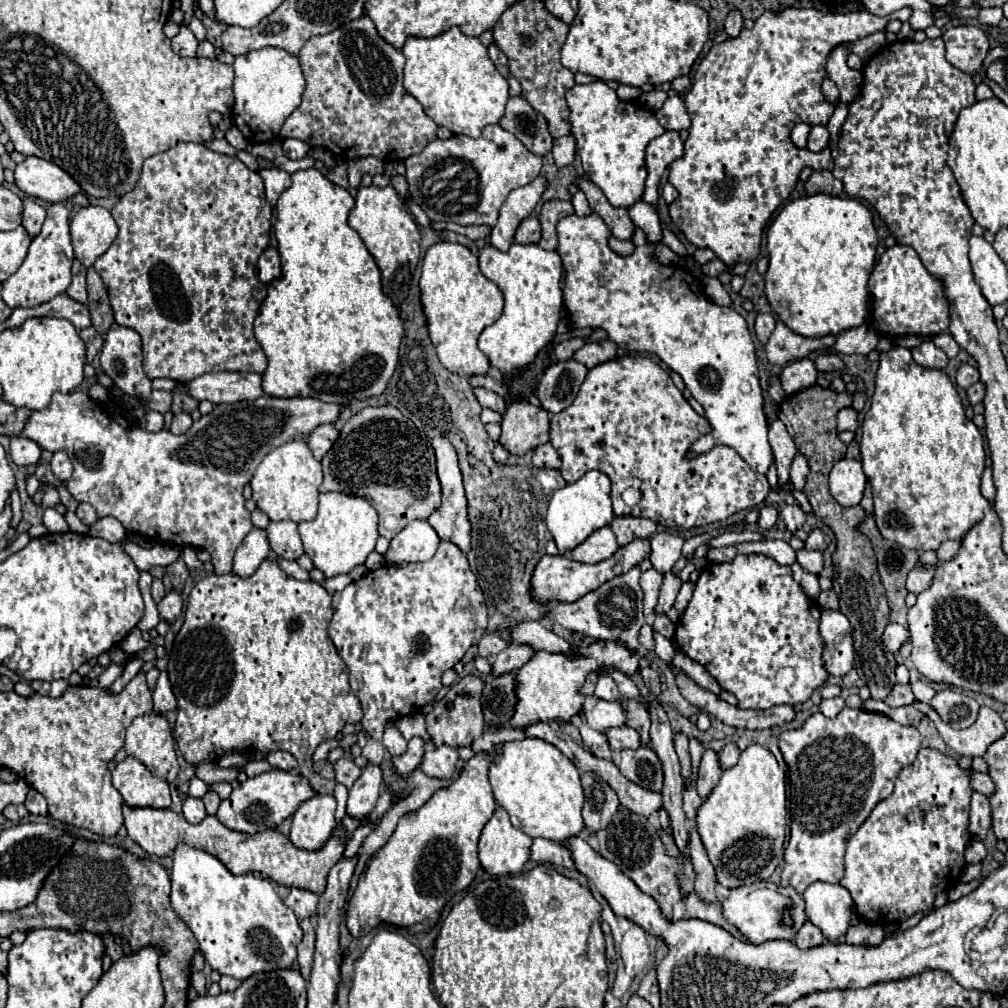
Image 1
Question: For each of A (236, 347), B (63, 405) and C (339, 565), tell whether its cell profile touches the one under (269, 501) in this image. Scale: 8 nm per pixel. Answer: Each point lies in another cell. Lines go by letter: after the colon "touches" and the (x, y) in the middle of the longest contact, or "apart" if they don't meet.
A: apart
B: touches (270, 451)
C: touches (317, 511)

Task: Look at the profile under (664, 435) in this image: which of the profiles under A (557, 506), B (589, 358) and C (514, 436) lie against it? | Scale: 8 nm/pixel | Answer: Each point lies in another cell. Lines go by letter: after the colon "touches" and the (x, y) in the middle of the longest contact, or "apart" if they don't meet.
A: touches (609, 480)
B: touches (603, 363)
C: touches (549, 428)

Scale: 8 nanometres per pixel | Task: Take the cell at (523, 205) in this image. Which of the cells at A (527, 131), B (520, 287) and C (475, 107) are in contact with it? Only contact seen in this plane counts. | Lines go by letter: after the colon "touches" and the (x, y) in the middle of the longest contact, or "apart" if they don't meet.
A: apart
B: touches (498, 248)
C: apart

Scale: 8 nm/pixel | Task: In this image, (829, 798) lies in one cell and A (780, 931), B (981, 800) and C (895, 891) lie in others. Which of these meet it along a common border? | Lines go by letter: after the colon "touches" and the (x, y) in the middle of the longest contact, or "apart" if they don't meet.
A: touches (792, 889)
B: apart
C: touches (871, 811)

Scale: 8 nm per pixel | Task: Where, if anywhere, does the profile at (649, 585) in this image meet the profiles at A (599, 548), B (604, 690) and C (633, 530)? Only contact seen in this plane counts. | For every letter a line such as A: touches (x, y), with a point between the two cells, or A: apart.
A: apart
B: apart
C: apart

